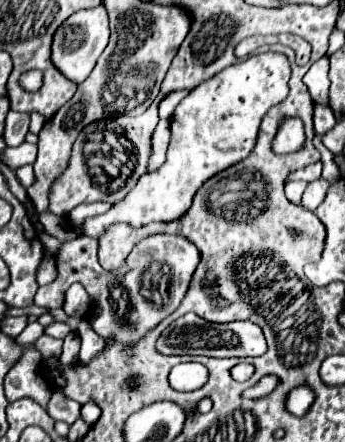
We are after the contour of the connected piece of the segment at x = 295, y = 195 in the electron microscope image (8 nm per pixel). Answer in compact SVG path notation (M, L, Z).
M291 173L289 175L289 179L287 179L289 183L285 185L285 193L287 193L287 199L291 203L299 205L301 203L301 195L303 195L303 191L307 187L307 181L295 181L295 179L299 179L299 173Z

